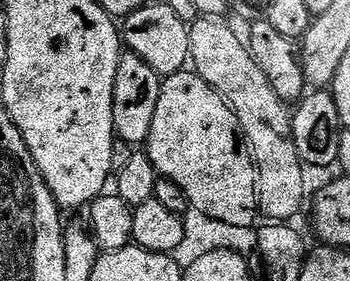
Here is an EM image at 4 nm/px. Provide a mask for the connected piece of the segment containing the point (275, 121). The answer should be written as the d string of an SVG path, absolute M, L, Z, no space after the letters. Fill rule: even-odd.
M201 16L190 23L190 65L231 106L241 133L255 159L259 209L275 220L291 220L303 206L303 170L291 127L292 111L278 98L265 73L257 66L248 50L248 43L235 35L231 26L215 16Z

